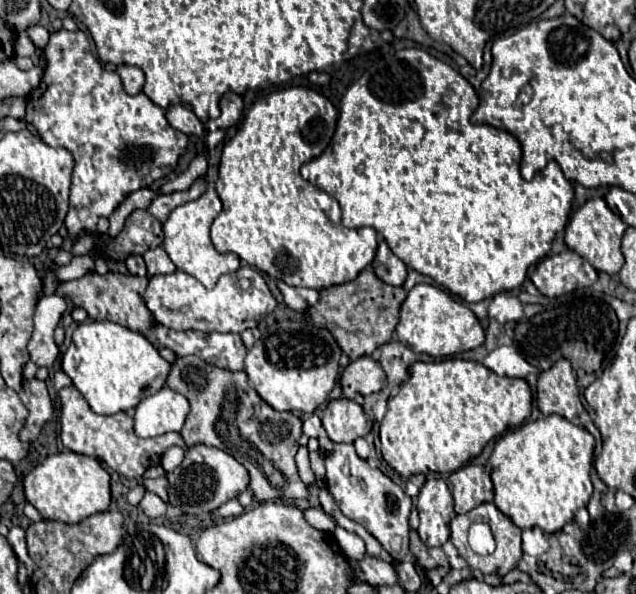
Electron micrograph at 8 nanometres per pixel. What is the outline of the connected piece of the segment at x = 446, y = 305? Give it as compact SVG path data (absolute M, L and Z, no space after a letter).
M421 283L407 293L401 305L397 337L403 345L407 345L415 353L427 353L431 357L449 357L483 345L485 331L479 325L473 311L455 301L447 291L435 285Z

